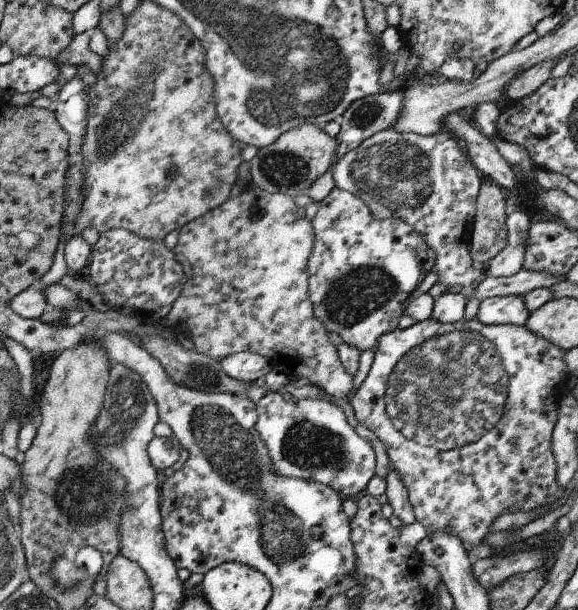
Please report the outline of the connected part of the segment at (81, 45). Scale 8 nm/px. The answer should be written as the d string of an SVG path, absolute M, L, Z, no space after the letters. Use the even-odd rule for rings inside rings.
M95 28L74 35L72 43L54 60L59 61L59 69L63 64L74 64L75 66L86 65L95 76L103 71L102 57L89 48L94 33Z

